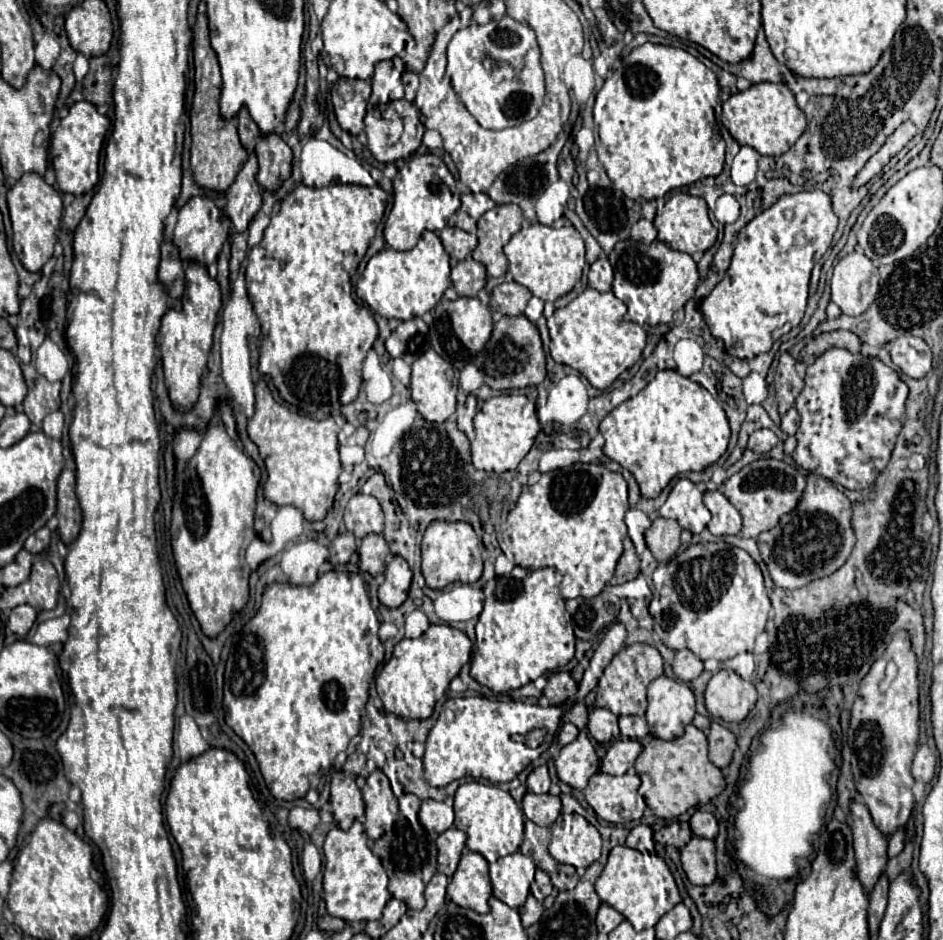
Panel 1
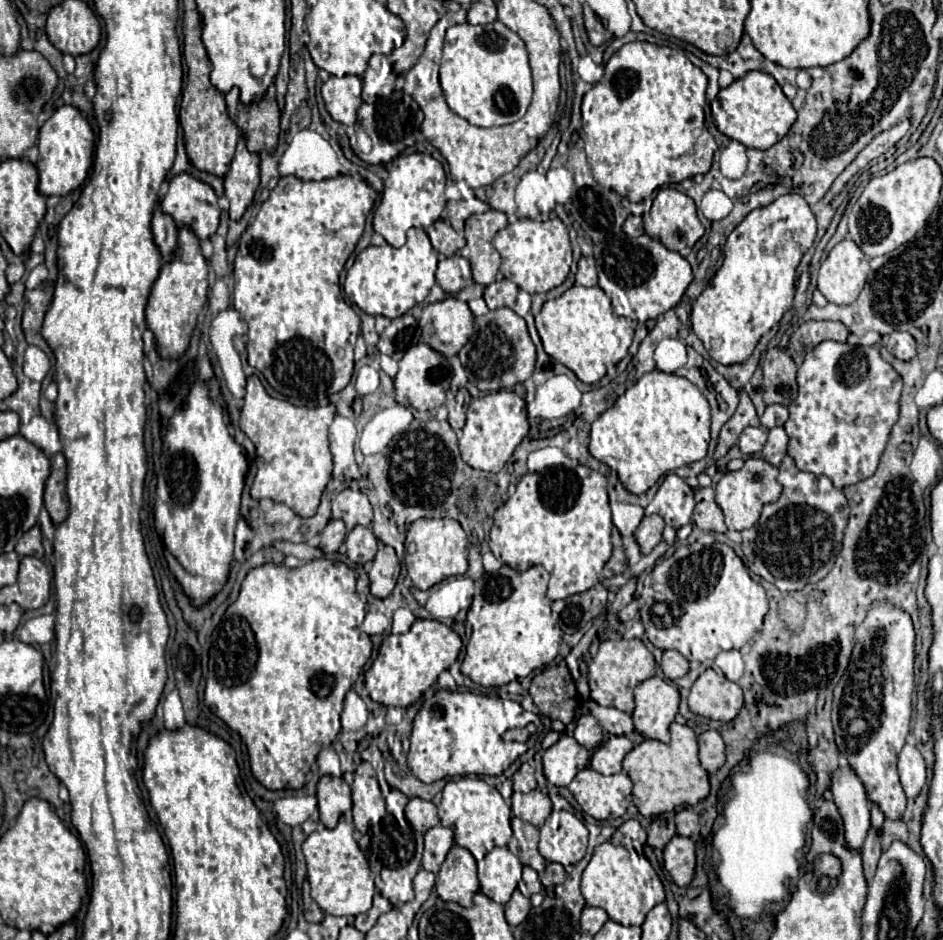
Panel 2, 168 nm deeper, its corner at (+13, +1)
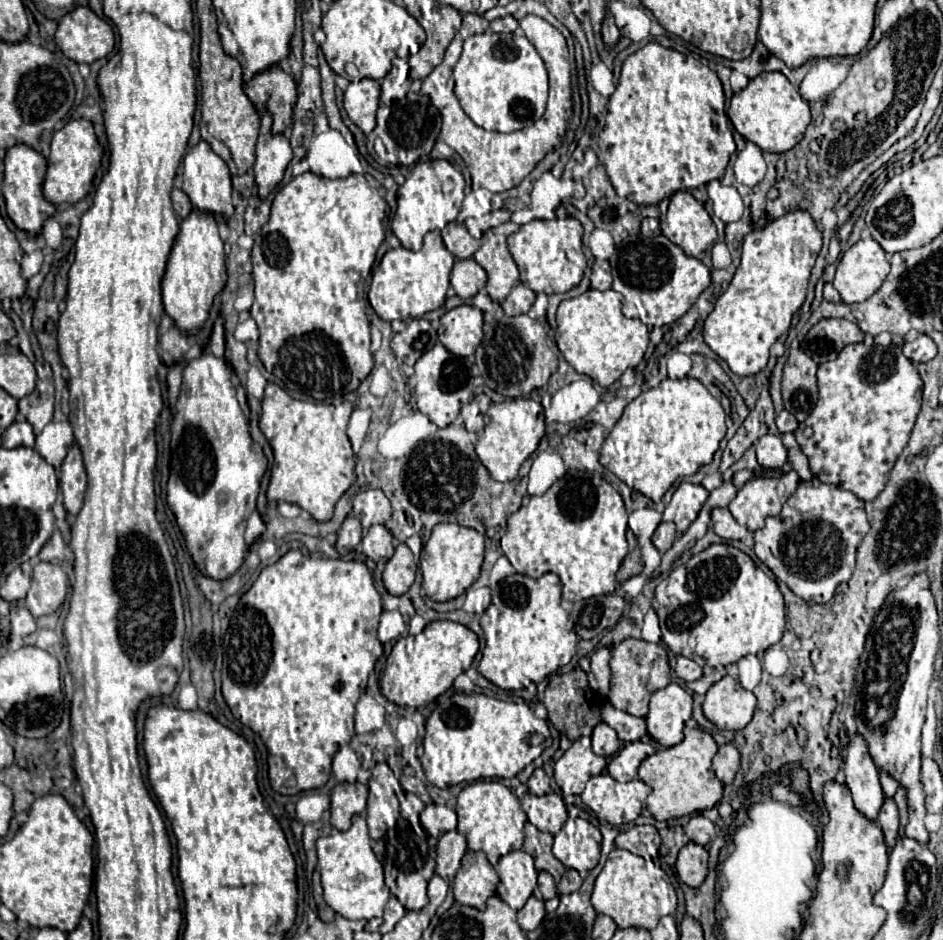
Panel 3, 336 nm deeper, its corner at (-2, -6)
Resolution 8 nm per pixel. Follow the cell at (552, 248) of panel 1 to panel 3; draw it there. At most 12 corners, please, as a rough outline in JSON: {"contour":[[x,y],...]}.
{"contour":[[575,218],[509,236],[521,282],[563,294],[587,268]]}

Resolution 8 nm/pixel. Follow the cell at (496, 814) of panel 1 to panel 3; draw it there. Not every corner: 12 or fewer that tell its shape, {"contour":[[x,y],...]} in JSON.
{"contour":[[499,782],[467,784],[457,832],[491,864],[523,846],[527,816]]}

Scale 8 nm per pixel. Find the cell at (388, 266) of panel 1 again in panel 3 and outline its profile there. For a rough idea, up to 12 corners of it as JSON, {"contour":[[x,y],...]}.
{"contour":[[439,230],[387,250],[371,276],[381,320],[441,308],[455,256]]}

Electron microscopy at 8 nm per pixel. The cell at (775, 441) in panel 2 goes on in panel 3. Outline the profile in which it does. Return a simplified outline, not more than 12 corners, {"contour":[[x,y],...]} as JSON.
{"contour":[[783,434],[787,462],[801,480],[811,480],[807,456],[793,434]]}

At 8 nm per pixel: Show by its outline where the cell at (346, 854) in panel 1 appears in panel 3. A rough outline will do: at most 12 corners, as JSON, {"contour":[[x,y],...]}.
{"contour":[[363,814],[317,840],[325,902],[347,920],[389,900]]}

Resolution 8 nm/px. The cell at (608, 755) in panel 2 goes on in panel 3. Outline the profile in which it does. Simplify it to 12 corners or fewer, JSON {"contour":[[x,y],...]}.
{"contour":[[645,742],[625,744],[609,762],[607,772],[629,782],[639,764],[655,752]]}

